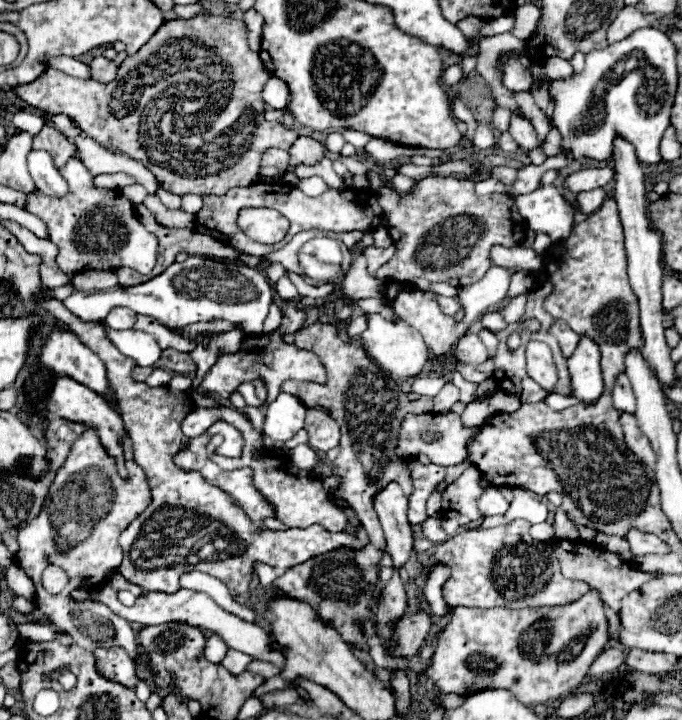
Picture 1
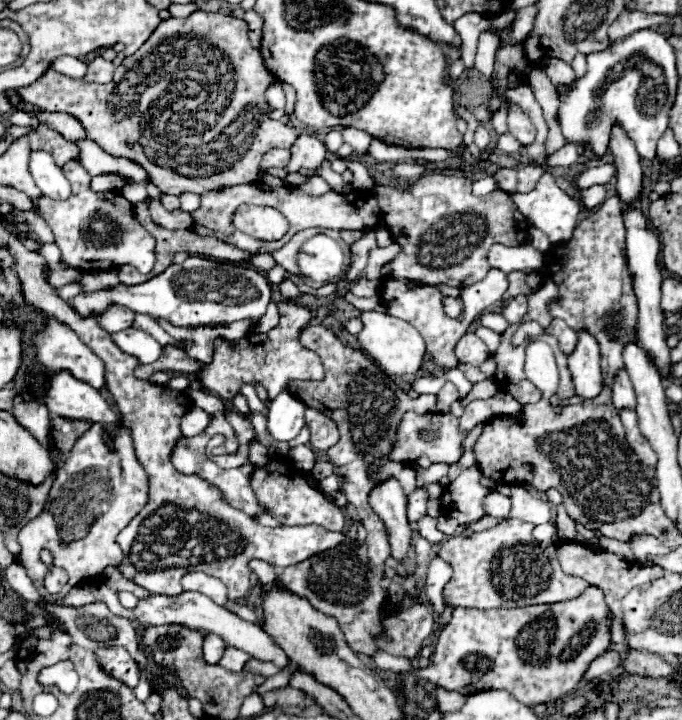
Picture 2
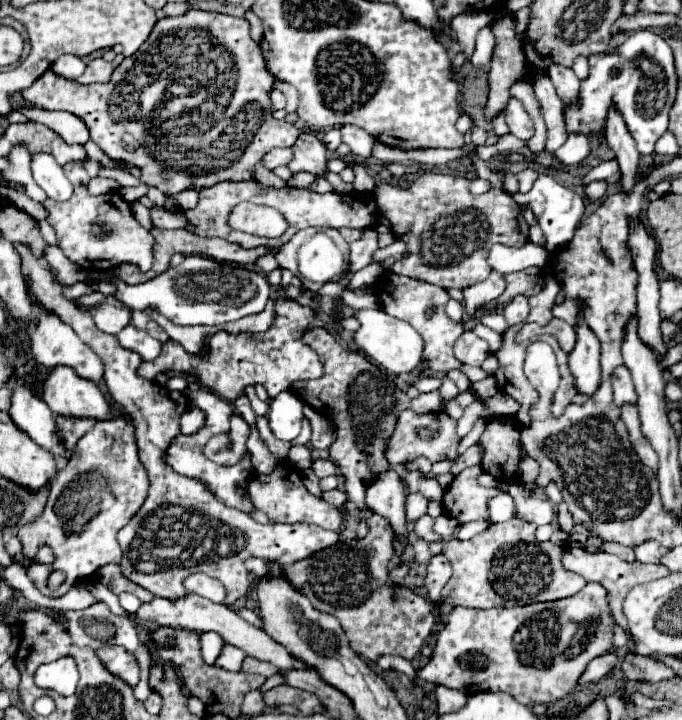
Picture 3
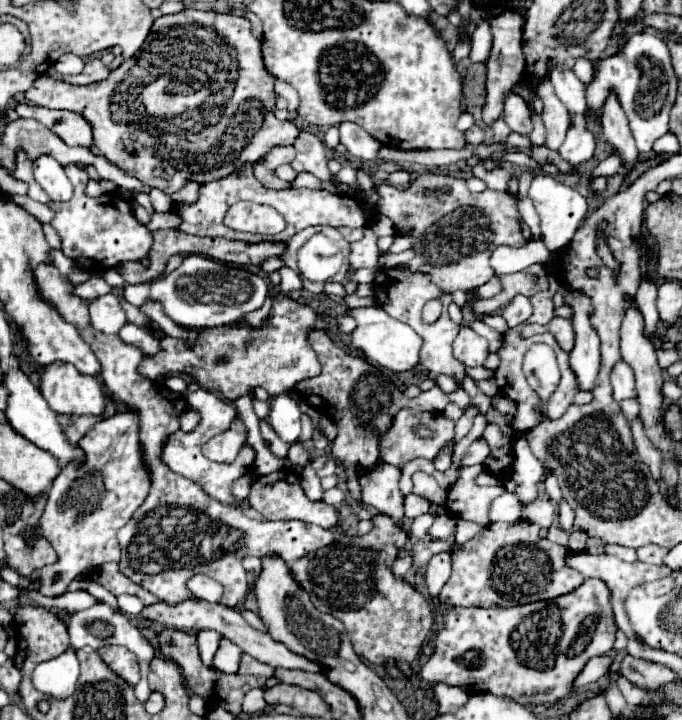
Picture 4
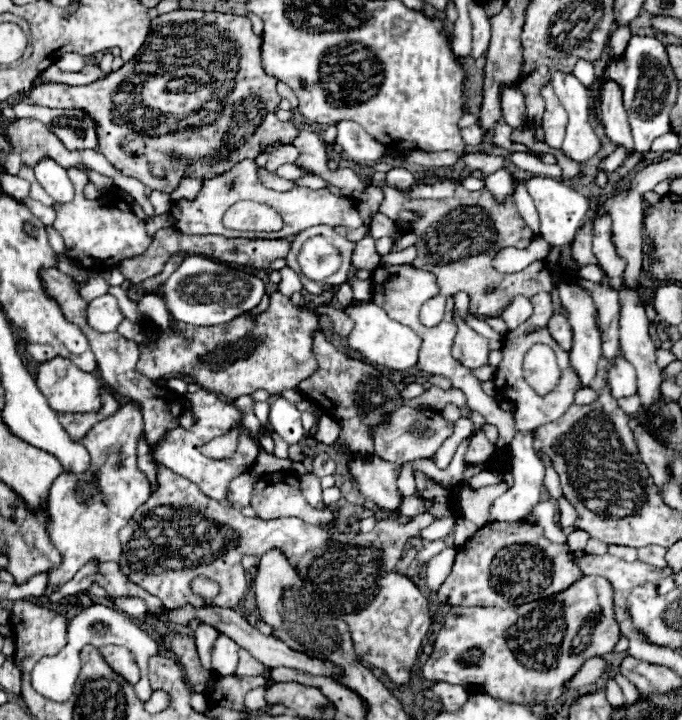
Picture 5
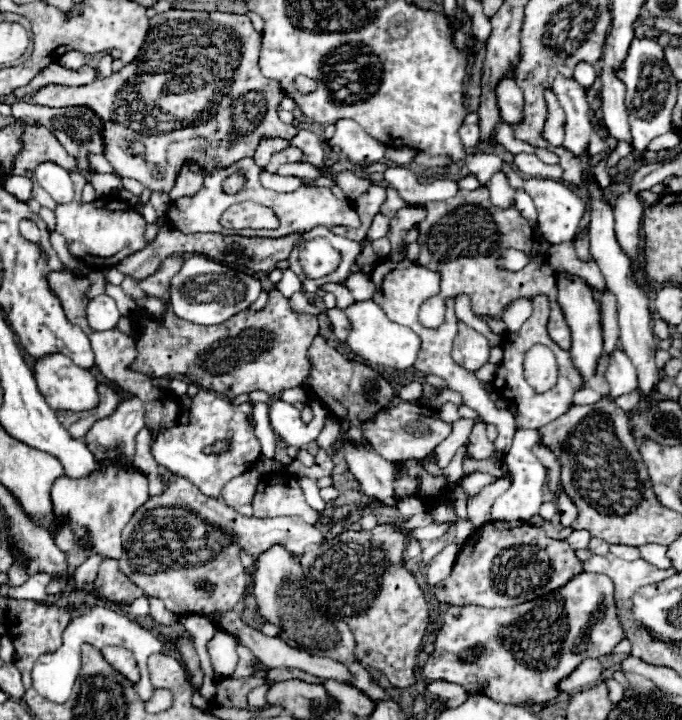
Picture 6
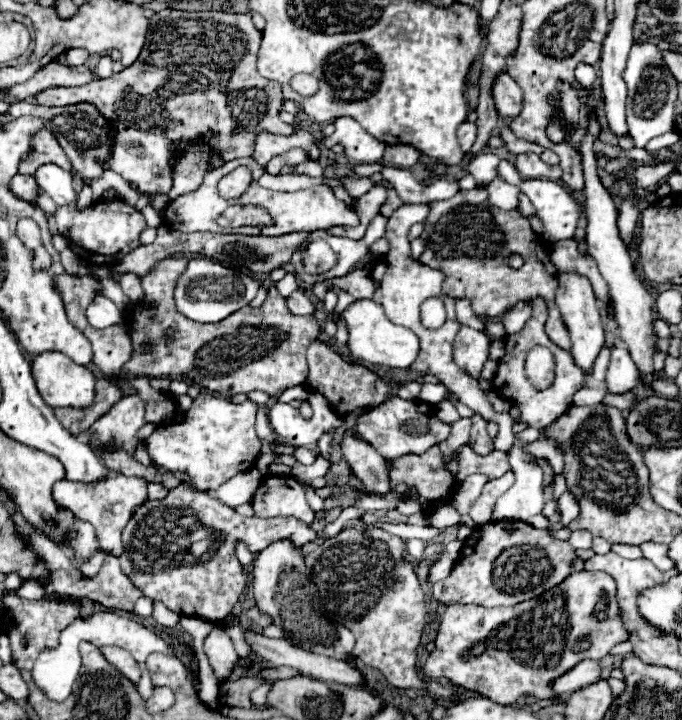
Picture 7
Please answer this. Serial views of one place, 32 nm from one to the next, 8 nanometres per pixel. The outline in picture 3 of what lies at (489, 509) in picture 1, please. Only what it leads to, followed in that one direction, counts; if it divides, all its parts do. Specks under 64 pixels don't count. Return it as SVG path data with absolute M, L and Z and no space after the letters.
M500 494L488 502L488 512L492 522L502 522L502 520L512 520L514 516L514 498L510 494Z

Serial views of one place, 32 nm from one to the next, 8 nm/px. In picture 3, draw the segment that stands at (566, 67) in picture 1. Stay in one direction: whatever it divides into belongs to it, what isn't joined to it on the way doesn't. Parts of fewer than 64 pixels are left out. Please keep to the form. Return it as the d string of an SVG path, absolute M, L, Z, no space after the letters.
M550 66L548 68L548 78L552 80L556 94L562 98L566 104L574 104L580 94L580 80L572 72L572 68L564 66Z

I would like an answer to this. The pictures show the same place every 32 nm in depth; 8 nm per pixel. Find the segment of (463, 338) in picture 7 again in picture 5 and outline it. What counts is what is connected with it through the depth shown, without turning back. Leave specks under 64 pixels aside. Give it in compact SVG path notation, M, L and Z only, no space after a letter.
M454 308L452 313L458 327L458 336L454 338L454 346L452 346L454 360L458 360L462 366L470 370L484 366L490 352L488 340L478 332L474 332L470 326L466 326Z

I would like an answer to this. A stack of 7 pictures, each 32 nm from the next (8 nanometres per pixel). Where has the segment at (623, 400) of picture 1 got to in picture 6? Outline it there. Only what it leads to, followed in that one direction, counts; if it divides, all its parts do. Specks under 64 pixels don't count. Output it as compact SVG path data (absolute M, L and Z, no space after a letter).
M616 348L610 356L610 366L606 370L606 382L610 388L610 396L622 396L622 394L634 392L638 386L636 368L622 348Z

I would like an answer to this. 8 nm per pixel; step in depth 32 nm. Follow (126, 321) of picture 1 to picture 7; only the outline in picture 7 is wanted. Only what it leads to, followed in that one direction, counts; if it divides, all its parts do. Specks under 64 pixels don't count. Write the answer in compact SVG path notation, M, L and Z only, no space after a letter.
M98 296L88 308L86 308L86 318L94 328L106 328L112 324L118 324L120 320L120 310L116 308L116 304L106 298L106 296Z

